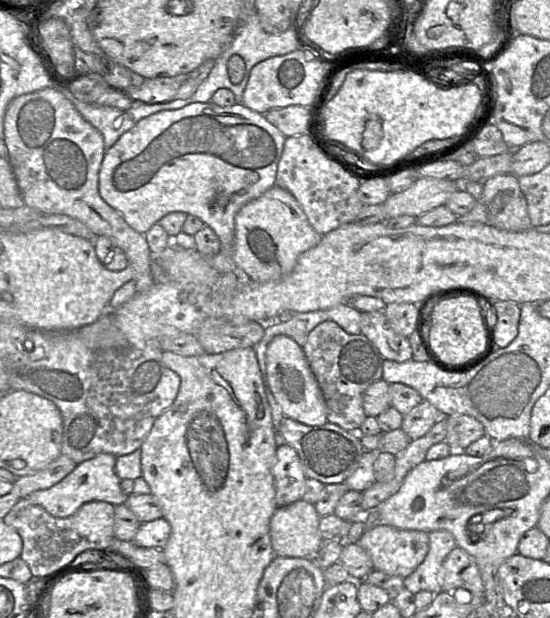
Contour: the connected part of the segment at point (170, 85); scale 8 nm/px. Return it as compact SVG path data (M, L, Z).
M187 74L173 77L156 77L145 79L139 88L127 88L134 99L146 104L169 102L175 98L178 89L187 80Z

